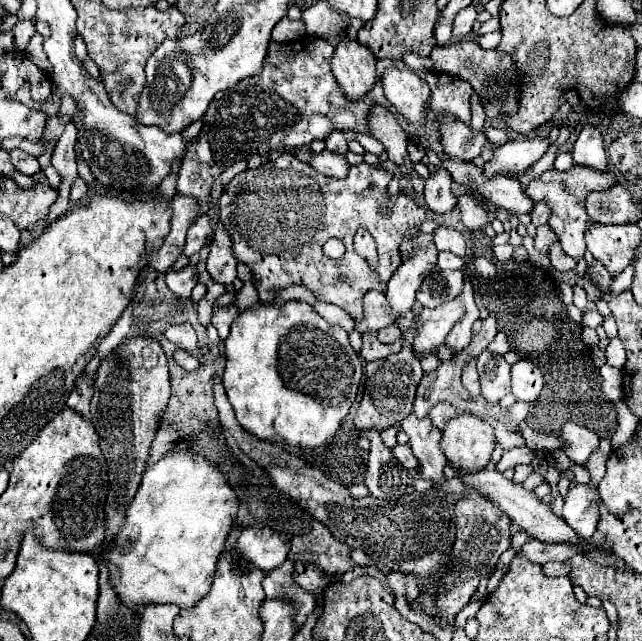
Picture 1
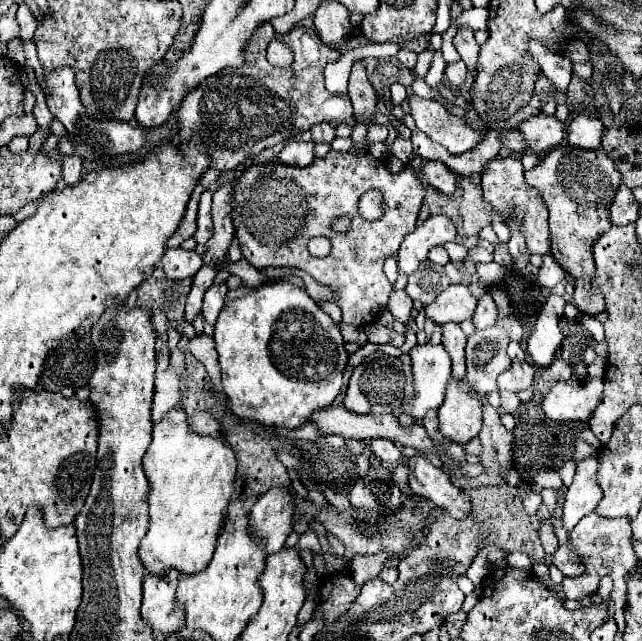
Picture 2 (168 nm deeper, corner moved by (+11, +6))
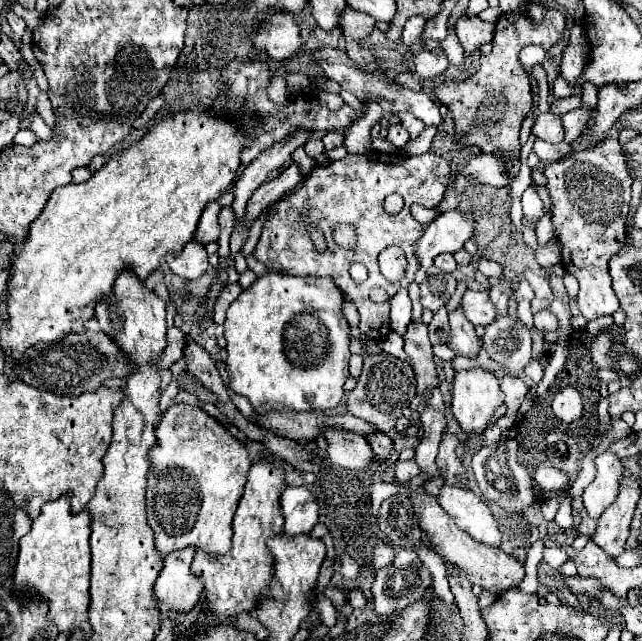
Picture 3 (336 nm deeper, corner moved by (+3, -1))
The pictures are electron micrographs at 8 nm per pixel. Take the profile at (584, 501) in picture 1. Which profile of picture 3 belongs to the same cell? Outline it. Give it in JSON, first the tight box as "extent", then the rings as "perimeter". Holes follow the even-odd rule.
{"extent":[583,451,623,519],"perimeter":[[[611,451],[597,455],[595,463],[597,463],[597,475],[585,487],[583,503],[585,503],[589,517],[599,519],[601,513],[605,511],[605,507],[609,507],[609,503],[613,503],[613,499],[617,499],[617,495],[619,495],[619,483],[623,477],[623,463]]]}

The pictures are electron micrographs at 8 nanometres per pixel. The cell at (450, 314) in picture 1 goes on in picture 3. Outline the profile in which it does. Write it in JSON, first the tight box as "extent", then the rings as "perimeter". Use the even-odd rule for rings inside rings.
{"extent":[461,289,497,327],"perimeter":[[[467,289],[463,299],[461,299],[461,307],[463,307],[465,315],[471,319],[473,325],[483,325],[485,327],[497,317],[497,309],[495,309],[487,291]]]}

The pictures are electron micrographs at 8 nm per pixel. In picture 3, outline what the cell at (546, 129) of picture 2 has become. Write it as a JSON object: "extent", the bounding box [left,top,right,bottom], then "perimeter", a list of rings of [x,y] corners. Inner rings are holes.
{"extent":[561,105,593,143],"perimeter":[[[583,105],[573,109],[573,111],[563,113],[561,119],[563,119],[563,127],[565,127],[565,141],[573,143],[587,129],[591,117],[593,117],[593,111],[583,107]]]}

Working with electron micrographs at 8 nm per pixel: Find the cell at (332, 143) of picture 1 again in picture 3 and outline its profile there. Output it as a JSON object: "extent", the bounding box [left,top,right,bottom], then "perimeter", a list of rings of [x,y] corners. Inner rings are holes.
{"extent":[323,131,343,151],"perimeter":[[[327,131],[323,135],[323,143],[325,143],[327,151],[333,149],[333,147],[339,147],[339,145],[343,145],[343,133],[339,133],[339,131]]]}

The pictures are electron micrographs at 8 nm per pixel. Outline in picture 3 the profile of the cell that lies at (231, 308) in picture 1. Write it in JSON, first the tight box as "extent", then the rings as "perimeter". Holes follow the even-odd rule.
{"extent":[213,283,243,323],"perimeter":[[[225,283],[217,301],[215,301],[215,307],[213,307],[213,321],[215,323],[223,323],[225,319],[225,313],[227,313],[227,307],[239,297],[239,293],[243,291],[243,287],[239,283]]]}

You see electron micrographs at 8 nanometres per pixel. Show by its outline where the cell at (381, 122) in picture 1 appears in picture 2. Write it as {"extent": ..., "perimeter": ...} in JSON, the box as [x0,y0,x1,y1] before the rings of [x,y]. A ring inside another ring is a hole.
{"extent":[349,60,377,122],"perimeter":[[[357,60],[349,78],[349,98],[353,102],[355,122],[373,122],[377,114],[377,94],[365,74],[365,62]],[[367,118],[367,120],[365,120]]]}

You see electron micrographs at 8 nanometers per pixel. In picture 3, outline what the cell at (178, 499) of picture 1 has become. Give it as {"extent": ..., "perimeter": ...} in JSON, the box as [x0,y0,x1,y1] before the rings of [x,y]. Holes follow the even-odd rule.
{"extent":[147,403,251,555],"perimeter":[[[177,403],[171,405],[155,427],[157,443],[149,451],[151,467],[147,471],[147,521],[155,531],[155,545],[161,555],[183,547],[197,547],[211,553],[225,553],[231,547],[231,521],[243,495],[247,471],[251,467],[249,453],[223,423],[205,413],[201,407]]]}

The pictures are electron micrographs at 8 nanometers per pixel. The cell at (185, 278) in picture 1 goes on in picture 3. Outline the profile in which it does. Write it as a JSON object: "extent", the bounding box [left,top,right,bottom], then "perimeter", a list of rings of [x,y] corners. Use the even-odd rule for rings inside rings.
{"extent":[165,239,209,279],"perimeter":[[[191,239],[185,249],[181,251],[181,255],[173,255],[169,253],[165,257],[169,269],[183,277],[183,279],[197,279],[201,277],[207,269],[209,269],[209,261],[207,261],[207,251],[201,243],[197,243],[197,239]]]}

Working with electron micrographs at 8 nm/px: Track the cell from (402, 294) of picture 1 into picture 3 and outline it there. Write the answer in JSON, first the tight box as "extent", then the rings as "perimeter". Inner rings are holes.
{"extent":[417,211,475,269],"perimeter":[[[445,211],[435,217],[427,227],[423,237],[417,241],[417,259],[419,265],[429,269],[433,259],[439,253],[455,253],[459,251],[467,239],[471,239],[475,229],[473,213],[463,211]]]}

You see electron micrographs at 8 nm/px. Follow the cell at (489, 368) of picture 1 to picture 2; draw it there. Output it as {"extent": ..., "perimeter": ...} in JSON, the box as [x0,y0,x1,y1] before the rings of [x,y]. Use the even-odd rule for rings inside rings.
{"extent":[465,326,511,394],"perimeter":[[[497,326],[479,330],[467,338],[465,382],[479,394],[497,390],[497,376],[511,364],[511,358],[507,356],[507,344],[507,334]]]}

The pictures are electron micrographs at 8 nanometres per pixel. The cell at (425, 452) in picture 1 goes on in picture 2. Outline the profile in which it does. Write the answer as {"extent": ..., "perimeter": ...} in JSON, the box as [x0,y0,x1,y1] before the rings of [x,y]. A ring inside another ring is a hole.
{"extent":[407,454,471,518],"perimeter":[[[415,454],[407,460],[409,466],[409,486],[415,494],[431,500],[451,512],[453,518],[465,518],[471,512],[471,502],[467,494],[461,494],[449,480],[447,472],[435,468],[425,456]]]}

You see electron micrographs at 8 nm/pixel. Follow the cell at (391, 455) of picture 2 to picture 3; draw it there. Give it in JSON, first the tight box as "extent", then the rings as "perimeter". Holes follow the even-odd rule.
{"extent":[367,431,393,459],"perimeter":[[[381,431],[369,433],[369,435],[367,435],[367,441],[369,441],[373,453],[379,455],[381,459],[385,459],[385,457],[391,453],[391,449],[393,449],[393,441],[389,439],[389,435],[385,435],[385,433],[381,433]]]}

